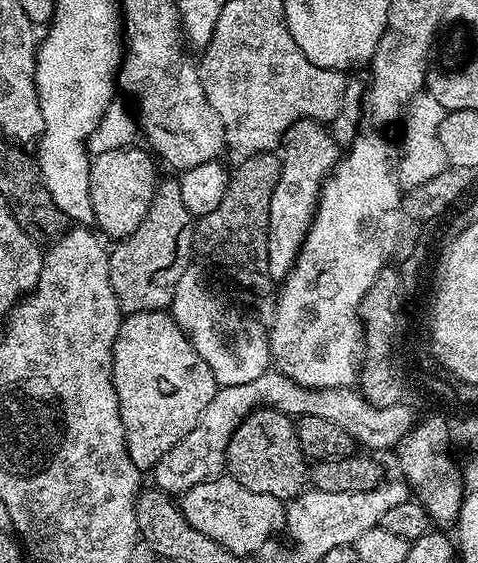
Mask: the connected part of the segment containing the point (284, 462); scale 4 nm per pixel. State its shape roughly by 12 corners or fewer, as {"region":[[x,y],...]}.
{"region":[[254,410],[236,427],[226,468],[283,503],[303,492],[308,458],[295,422]]}

